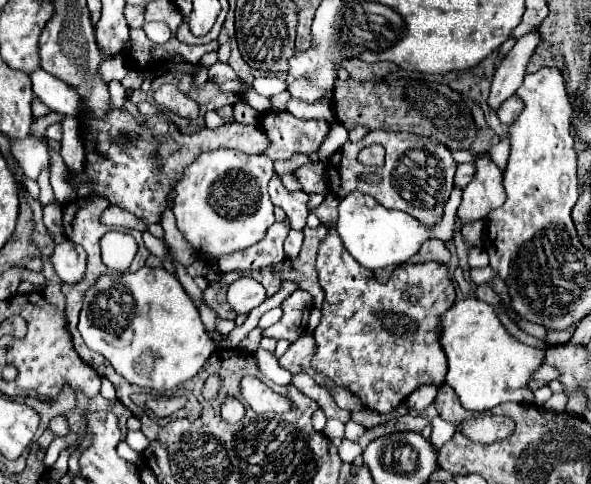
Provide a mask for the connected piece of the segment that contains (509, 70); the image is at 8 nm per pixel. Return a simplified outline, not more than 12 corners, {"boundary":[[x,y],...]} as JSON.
{"boundary":[[539,33],[517,39],[509,55],[497,65],[489,107],[515,95]]}

